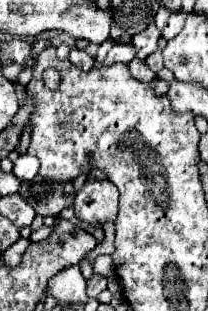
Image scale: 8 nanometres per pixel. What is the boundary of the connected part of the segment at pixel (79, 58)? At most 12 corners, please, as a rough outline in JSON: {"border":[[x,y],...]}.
{"border":[[71,48],[69,60],[85,72],[93,66],[93,56]]}

